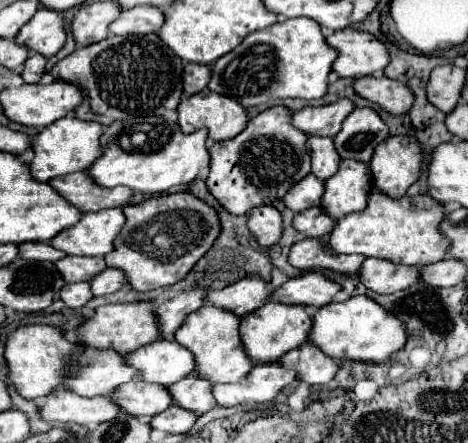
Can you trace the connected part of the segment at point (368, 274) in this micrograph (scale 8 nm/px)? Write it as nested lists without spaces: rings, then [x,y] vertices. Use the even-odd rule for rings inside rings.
[[[365,258],[361,268],[361,282],[379,294],[393,294],[405,286],[417,284],[419,266],[397,266],[385,258]]]

